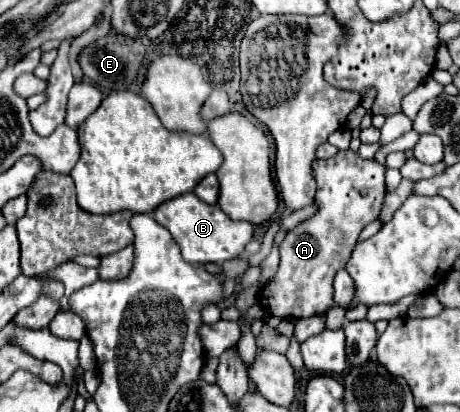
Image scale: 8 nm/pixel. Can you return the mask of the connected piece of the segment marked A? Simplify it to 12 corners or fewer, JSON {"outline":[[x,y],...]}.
{"outline":[[353,150],[313,164],[319,212],[287,232],[259,292],[271,316],[323,314],[385,166]]}

